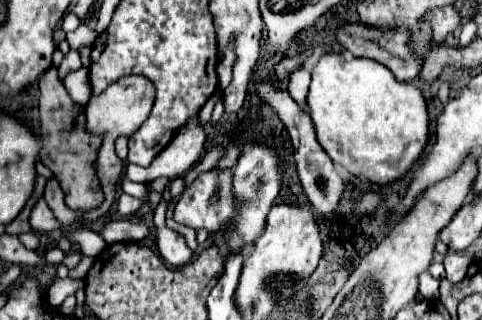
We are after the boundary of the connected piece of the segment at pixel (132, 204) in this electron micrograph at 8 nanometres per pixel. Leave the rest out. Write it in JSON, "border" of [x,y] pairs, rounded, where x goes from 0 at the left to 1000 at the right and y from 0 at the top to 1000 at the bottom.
{"border":[[[253,603],[249,616],[245,616],[245,641],[241,641],[241,659],[253,672],[253,678],[266,678],[266,672],[274,672],[278,659],[286,659],[290,653],[290,622],[282,622],[282,616],[270,616],[270,609],[261,609],[261,603]]]}

